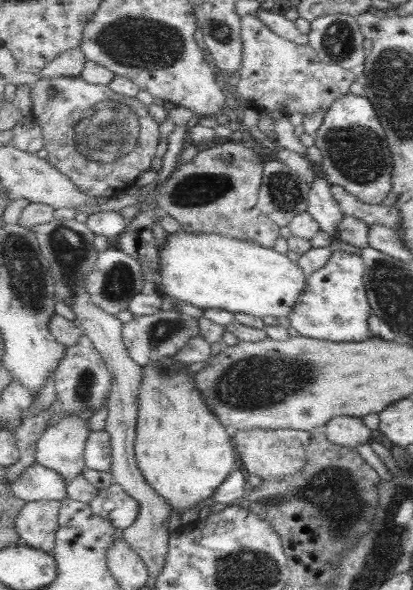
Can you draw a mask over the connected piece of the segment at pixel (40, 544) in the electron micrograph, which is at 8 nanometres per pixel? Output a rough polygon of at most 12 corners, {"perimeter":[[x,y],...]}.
{"perimeter":[[59,500],[27,502],[16,519],[22,543],[53,556]]}

